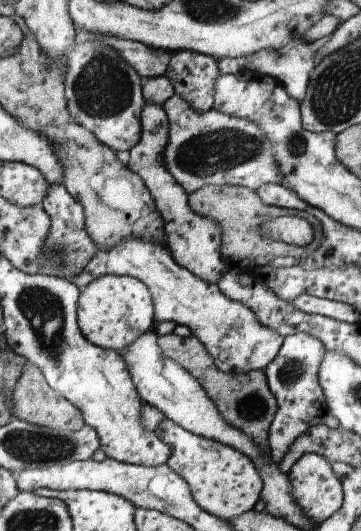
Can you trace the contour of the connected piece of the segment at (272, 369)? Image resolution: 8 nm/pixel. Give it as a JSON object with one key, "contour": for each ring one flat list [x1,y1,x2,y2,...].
{"contour":[[305,332,284,336,284,339,279,355,264,370,268,374,269,389,280,403,280,410,268,432,269,453,277,464,284,460,291,446,304,436,305,431,309,431,328,412,325,395,318,381,319,367,326,353,323,343]]}

